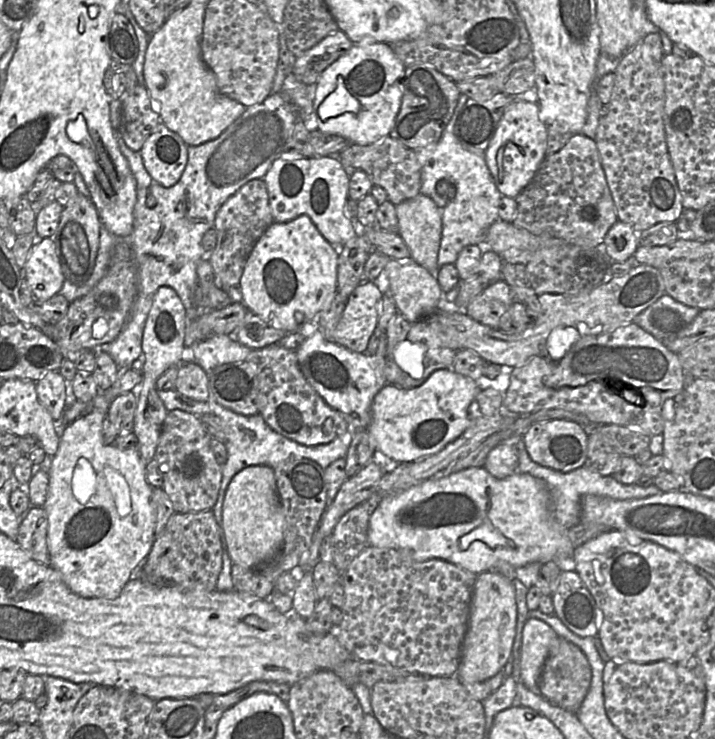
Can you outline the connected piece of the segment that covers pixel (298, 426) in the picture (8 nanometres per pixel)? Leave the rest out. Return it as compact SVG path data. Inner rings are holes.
M274 343L252 350L245 360L256 367L259 414L272 430L305 446L327 444L348 430L343 415L330 407L309 384L295 351Z

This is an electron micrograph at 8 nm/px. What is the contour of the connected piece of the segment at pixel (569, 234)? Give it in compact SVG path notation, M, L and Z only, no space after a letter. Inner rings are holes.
M573 134L558 152L546 155L530 183L515 198L517 212L512 224L534 235L549 235L584 249L596 249L609 228L618 220L606 182L596 143L582 134Z

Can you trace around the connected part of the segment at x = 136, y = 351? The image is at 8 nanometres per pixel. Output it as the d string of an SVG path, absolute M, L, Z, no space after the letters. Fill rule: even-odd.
M272 93L263 102L249 106L218 138L197 146L188 147L188 160L179 181L171 187L163 187L153 181L147 172L142 157L138 151L131 150L118 136L118 145L122 155L127 159L129 167L136 180L137 198L134 206L133 231L129 236L119 237L109 232L103 225L100 228L100 243L95 265L85 286L95 287L104 277L109 267L113 248L120 241L128 242L135 254L137 264L137 294L131 308L128 320L120 334L109 344L103 344L106 351L115 361L119 369L130 369L135 360L142 356L142 338L148 313L151 309L155 293L161 286L173 288L180 297L187 315L187 321L196 319L200 313L193 303L193 293L197 279L197 265L206 258L202 248L202 238L207 230L213 228L216 214L221 206L243 185L253 179L263 179L272 163L284 152L286 144L293 140L292 132L299 120L295 108L285 98L283 93ZM151 192L156 198L153 208L146 206L146 197Z

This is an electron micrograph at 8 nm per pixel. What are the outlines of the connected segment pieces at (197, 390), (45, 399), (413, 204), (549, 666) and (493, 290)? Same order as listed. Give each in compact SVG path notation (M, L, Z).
M192 360L180 364L174 389L196 401L206 402L210 399L208 374Z
M58 371L46 372L36 381L36 392L39 402L50 413L53 420L60 421L67 405L78 401L71 396L69 383Z
M422 194L396 205L398 234L408 246L411 258L435 277L439 269L441 210Z
M558 637L544 662L539 693L551 704L576 713L589 691L591 680L592 668L583 650L571 641Z
M504 279L490 283L464 309L477 322L498 329L501 316L514 303L510 286Z

